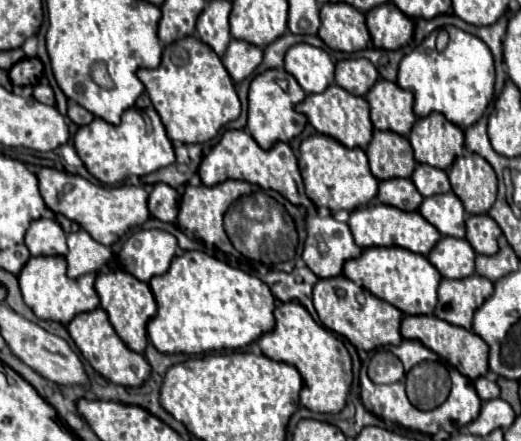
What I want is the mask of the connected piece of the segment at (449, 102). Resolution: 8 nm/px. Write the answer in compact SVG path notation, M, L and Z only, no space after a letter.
M447 25L445 31L449 33L449 45L443 51L437 51L437 31L433 31L415 51L401 59L397 85L413 93L413 109L417 117L425 117L437 111L443 113L457 127L465 129L477 123L479 117L485 113L487 105L494 100L494 59L489 47L475 35L451 25Z

